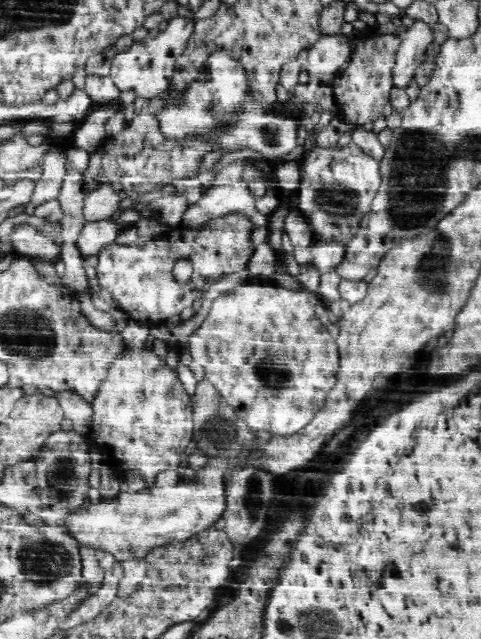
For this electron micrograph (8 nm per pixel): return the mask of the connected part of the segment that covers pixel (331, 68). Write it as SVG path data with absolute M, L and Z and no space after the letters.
M345 33L325 34L308 51L299 52L297 60L310 77L329 83L335 79L339 68L347 63L349 46Z

